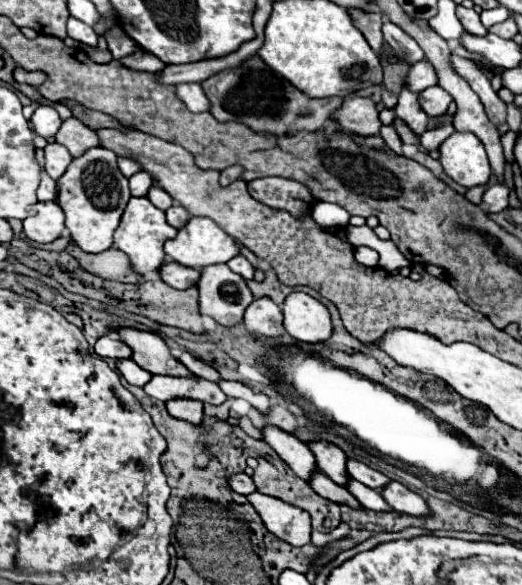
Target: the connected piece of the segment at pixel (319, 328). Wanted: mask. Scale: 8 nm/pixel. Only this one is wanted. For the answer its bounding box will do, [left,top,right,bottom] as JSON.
[283,293,333,343]

